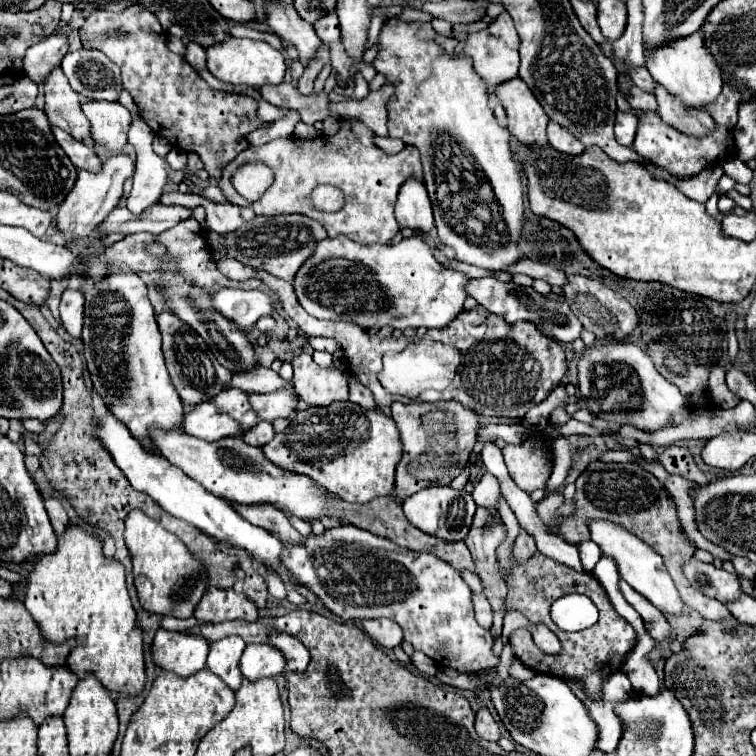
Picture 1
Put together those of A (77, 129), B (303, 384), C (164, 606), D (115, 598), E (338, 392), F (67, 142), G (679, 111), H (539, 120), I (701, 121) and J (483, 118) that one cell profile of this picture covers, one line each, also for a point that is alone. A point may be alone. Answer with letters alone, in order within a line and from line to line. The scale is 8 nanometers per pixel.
A
B E
C
D
F
G I
H
J

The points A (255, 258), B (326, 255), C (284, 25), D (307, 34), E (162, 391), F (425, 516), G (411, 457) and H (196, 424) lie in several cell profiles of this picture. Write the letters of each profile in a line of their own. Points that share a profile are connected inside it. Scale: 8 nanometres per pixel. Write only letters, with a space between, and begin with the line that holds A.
A
B
C D
E
F
G
H

